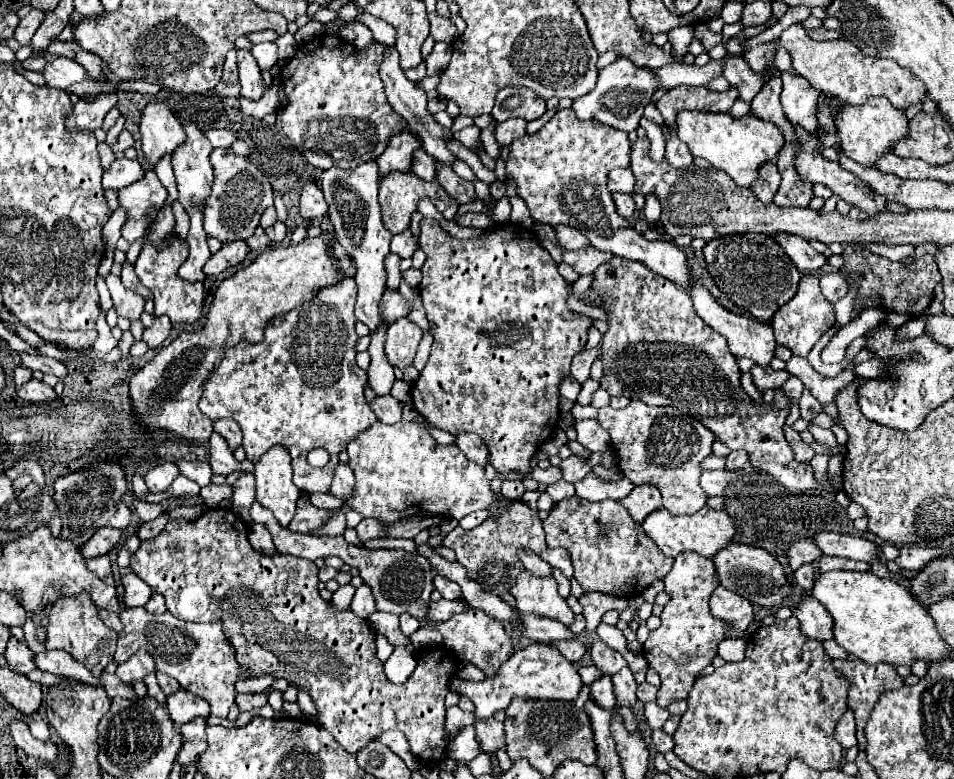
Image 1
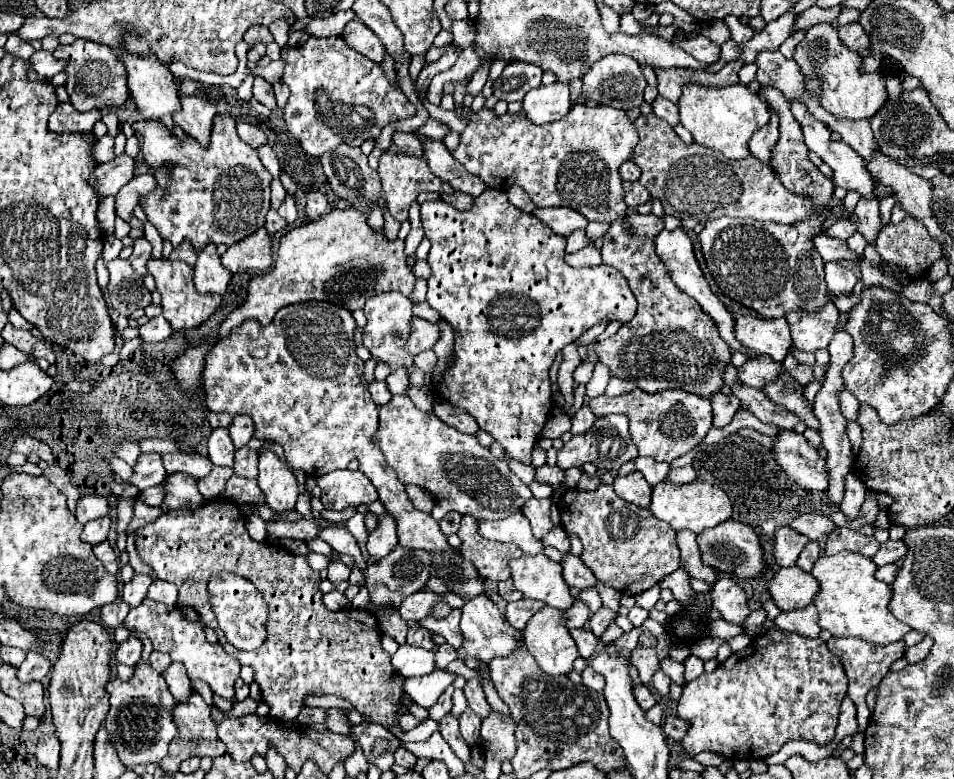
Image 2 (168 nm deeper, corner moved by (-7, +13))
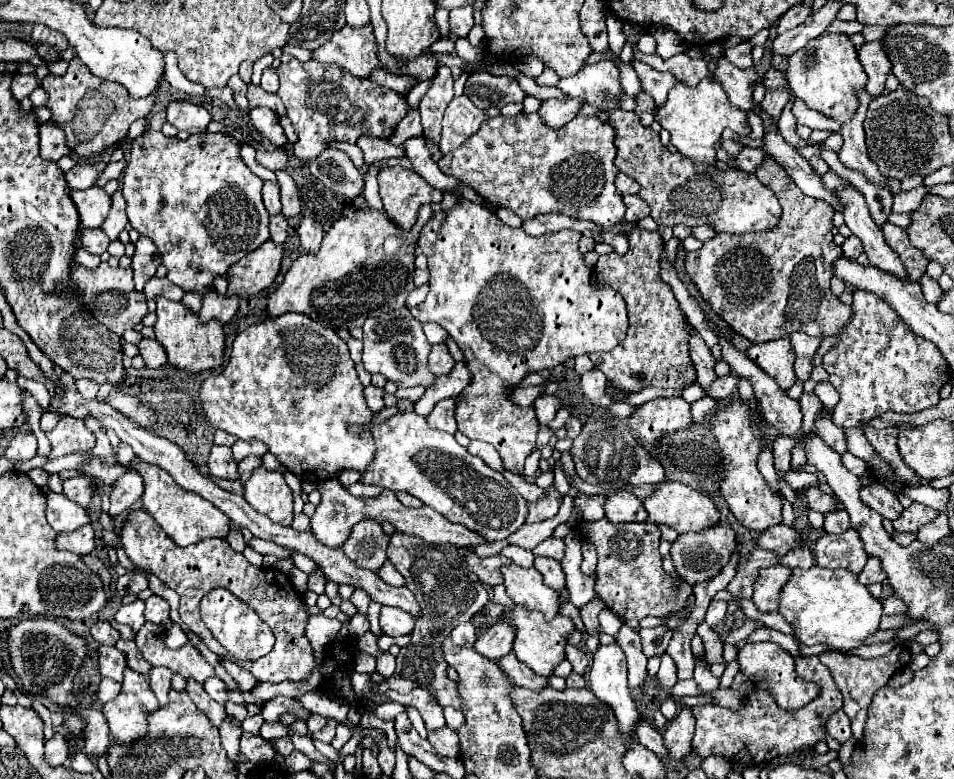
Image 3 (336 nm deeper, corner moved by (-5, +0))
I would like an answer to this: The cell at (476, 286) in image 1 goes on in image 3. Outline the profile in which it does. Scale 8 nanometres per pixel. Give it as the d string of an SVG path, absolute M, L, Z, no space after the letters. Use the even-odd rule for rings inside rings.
M470 200L458 202L458 208L442 218L444 212L434 214L418 238L417 252L428 258L430 294L412 312L418 322L438 322L464 352L472 382L460 394L462 400L456 402L458 430L470 440L492 444L502 456L506 470L522 474L524 460L536 444L539 422L532 406L521 407L511 401L512 390L532 372L550 370L580 354L616 348L628 330L626 302L614 288L604 284L594 288L590 284L590 270L578 252L580 234L576 232L556 232L534 238L522 228L508 228L496 210L484 202L476 204Z

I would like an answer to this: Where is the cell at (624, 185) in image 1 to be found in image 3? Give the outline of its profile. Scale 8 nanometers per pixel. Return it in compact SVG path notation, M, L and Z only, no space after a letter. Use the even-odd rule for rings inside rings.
M620 172L618 178L616 178L616 188L618 188L620 194L636 194L638 188L640 188L640 184L636 180L632 180L630 176L626 176L626 174Z

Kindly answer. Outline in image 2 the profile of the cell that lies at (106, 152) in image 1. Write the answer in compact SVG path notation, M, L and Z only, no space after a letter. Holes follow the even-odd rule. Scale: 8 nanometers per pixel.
M104 135L102 139L98 139L92 147L92 159L96 165L102 165L102 163L108 163L114 159L114 139L110 135Z

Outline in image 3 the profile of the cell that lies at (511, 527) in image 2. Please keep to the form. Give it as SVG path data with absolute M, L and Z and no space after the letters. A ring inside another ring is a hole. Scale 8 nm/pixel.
M338 478L326 480L322 484L318 484L320 490L320 504L316 506L316 512L312 516L312 534L326 546L342 546L344 540L348 538L352 526L360 520L372 518L376 522L390 522L398 532L410 534L410 536L418 536L430 544L442 546L442 544L452 544L456 548L476 548L480 544L486 544L486 538L474 530L468 530L462 524L454 524L450 520L446 520L442 514L434 512L428 506L422 508L406 508L400 504L400 500L396 498L396 494L392 490L384 490L380 496L376 498L364 498L364 496L352 496L348 492L346 486L342 486L342 482Z

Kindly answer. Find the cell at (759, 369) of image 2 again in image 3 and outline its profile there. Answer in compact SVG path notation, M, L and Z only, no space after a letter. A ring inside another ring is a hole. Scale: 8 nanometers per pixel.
M728 376L728 378L718 378L706 392L708 396L716 398L716 400L730 400L736 396L738 390L738 378L736 376Z

